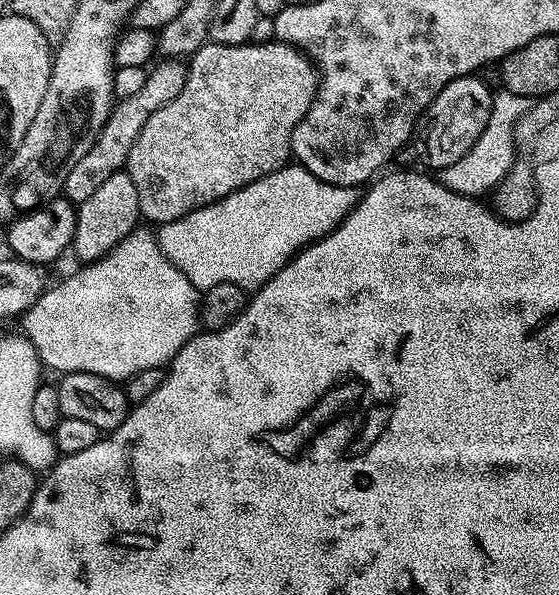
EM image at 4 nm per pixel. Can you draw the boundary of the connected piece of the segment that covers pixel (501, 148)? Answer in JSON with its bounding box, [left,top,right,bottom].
[437,89,529,197]

